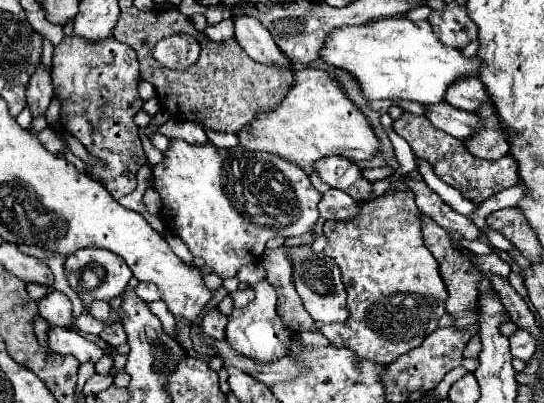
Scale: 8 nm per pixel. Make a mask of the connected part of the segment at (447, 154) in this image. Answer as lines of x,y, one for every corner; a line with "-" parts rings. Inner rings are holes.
402,112
402,116
394,122
394,130
410,144
412,152
430,162
436,176
440,176
440,180
444,180
446,184
458,188
466,198
474,200
476,204
486,200
488,196
516,184
518,180
518,164
514,164
514,156
506,154
498,160
484,160
484,158
476,158
468,152
468,148
464,146
462,140
452,138
450,134
442,132
440,128
434,128
430,124
430,120
426,116
416,116
410,112

